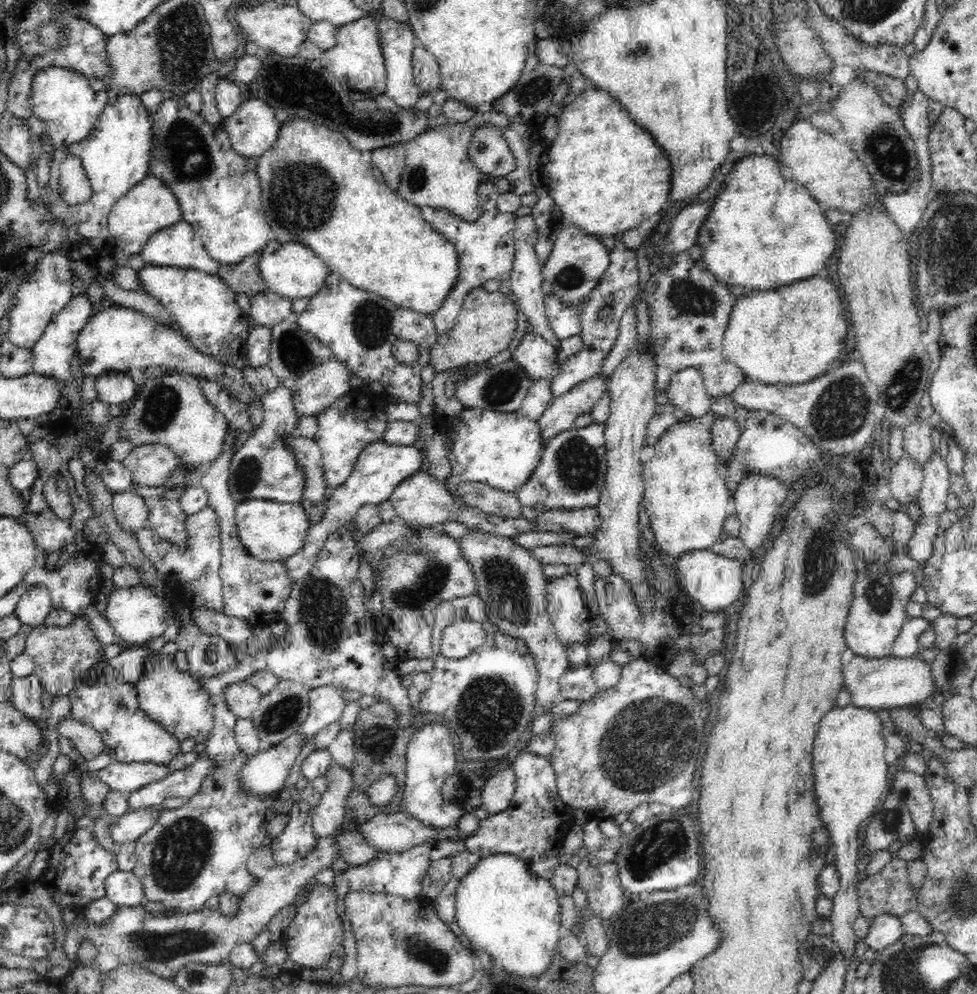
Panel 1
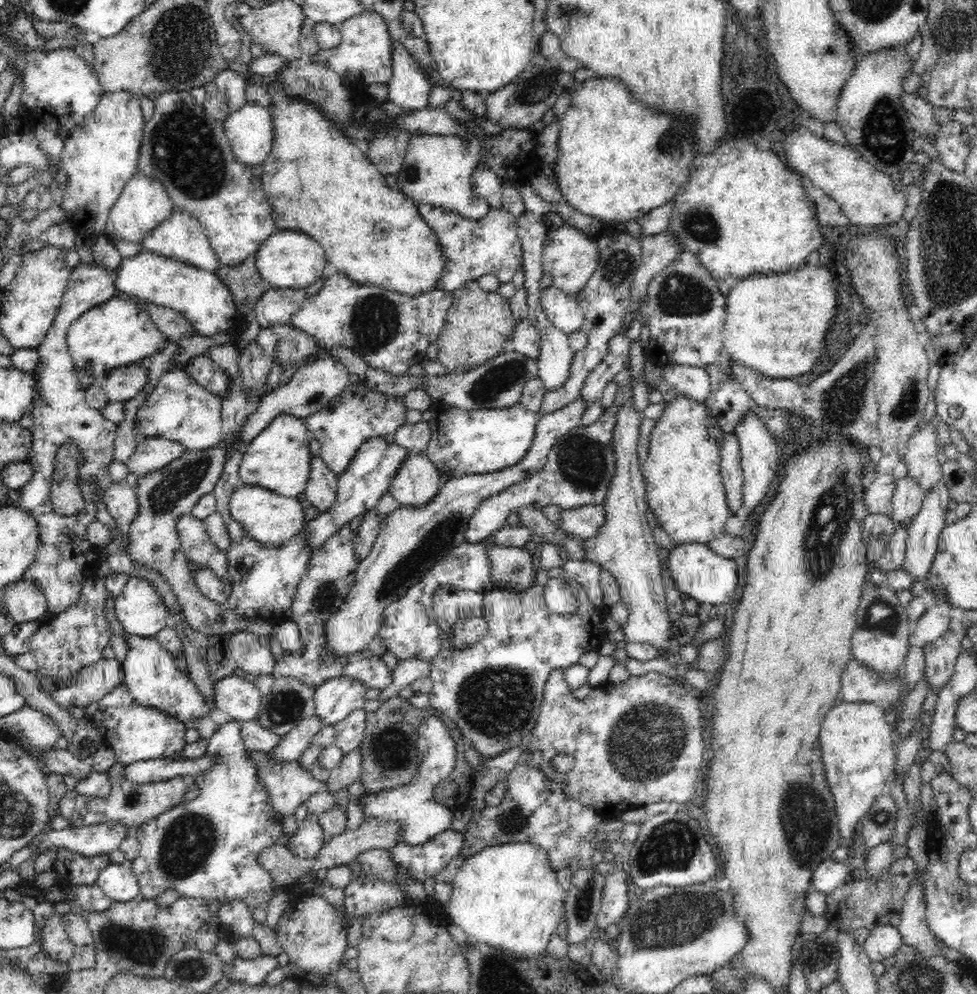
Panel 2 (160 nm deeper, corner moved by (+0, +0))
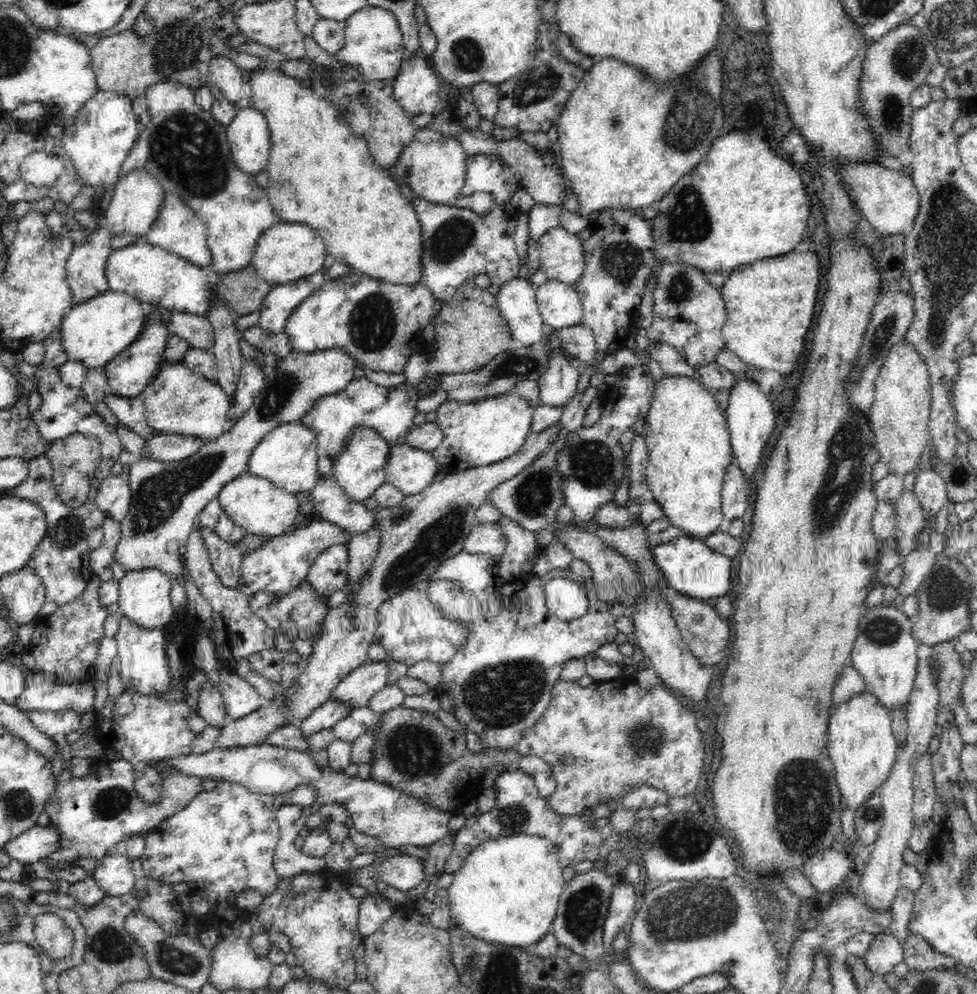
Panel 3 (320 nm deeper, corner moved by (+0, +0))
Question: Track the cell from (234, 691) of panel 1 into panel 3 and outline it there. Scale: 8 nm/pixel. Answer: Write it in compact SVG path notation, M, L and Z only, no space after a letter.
M225 668L220 669L218 689L223 696L227 716L233 720L254 712L265 703L260 693L239 674Z

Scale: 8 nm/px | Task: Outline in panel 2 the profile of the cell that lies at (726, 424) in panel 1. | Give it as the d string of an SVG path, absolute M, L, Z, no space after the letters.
M726 432L720 448L721 478L726 490L730 513L743 508L743 474L738 439L733 432Z

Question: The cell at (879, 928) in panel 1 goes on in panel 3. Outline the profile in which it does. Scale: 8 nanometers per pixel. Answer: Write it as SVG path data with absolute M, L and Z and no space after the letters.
M878 933L865 954L868 971L878 977L893 972L893 968L904 961L904 949L901 942L891 933Z

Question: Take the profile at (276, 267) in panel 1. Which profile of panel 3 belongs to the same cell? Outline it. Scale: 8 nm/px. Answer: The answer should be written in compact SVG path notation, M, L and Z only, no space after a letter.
M278 221L262 233L251 258L258 275L272 286L290 284L312 276L328 261L326 243L317 232L306 225L284 221Z

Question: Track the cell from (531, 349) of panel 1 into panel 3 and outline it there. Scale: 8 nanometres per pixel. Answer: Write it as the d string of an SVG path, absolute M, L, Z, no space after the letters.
M516 277L500 285L496 302L506 319L514 345L530 346L544 339L543 320L535 299L536 288L527 278Z

